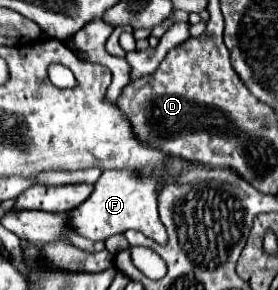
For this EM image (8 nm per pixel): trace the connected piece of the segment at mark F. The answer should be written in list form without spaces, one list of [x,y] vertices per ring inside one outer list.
[[[105,170],[101,178],[95,182],[91,196],[69,212],[67,228],[93,242],[105,242],[113,234],[139,230],[147,238],[165,246],[169,240],[167,230],[157,216],[157,182],[161,176],[163,172],[155,172],[151,178],[145,178],[141,174],[131,174],[127,170],[119,170],[119,172]]]

